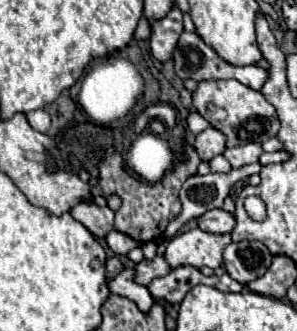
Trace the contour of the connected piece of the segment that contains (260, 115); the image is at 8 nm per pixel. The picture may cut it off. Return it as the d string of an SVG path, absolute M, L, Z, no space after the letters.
M204 80L198 82L194 92L196 110L210 122L210 126L218 128L226 134L226 146L240 146L246 142L266 142L274 138L280 130L280 120L276 108L256 90L240 84L238 80Z

